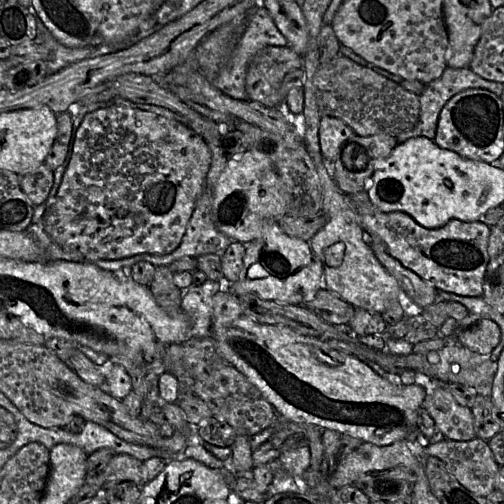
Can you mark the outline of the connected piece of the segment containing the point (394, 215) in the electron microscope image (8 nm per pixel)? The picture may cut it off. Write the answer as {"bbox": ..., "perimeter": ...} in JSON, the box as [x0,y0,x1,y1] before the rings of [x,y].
{"bbox":[346,191,489,296],"perimeter":[[[367,191],[349,194],[346,198],[355,210],[365,235],[379,239],[392,257],[436,290],[462,296],[483,296],[484,276],[489,261],[488,225],[481,221],[452,219],[439,228],[429,229],[418,224],[406,213],[379,210],[370,201]]]}

